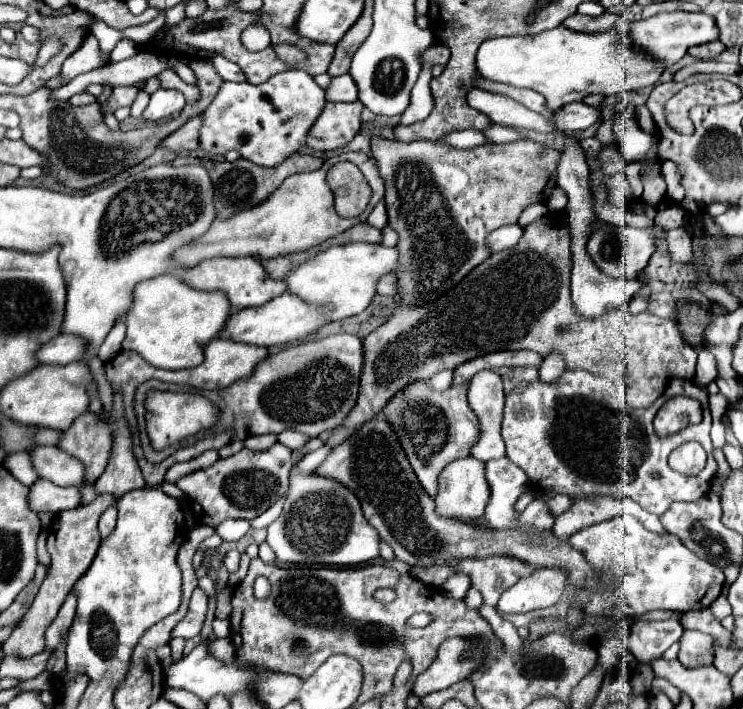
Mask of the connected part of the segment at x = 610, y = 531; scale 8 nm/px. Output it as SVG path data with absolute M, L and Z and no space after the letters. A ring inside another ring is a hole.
M618 516L592 524L568 538L574 550L580 550L592 568L600 574L608 590L578 590L577 601L588 616L640 616L650 610L690 612L708 608L722 592L724 574L708 560L690 552L676 536L648 532L636 518Z

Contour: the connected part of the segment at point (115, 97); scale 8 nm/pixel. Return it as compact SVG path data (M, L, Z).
M114 86L110 98L100 106L102 114L114 114L122 106L132 106L140 88L138 86Z

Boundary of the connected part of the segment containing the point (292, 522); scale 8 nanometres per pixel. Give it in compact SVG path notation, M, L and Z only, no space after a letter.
M296 468L290 474L290 488L288 498L284 502L284 510L278 516L278 520L268 526L268 538L266 538L276 558L284 564L326 564L326 566L364 564L378 556L378 540L380 540L378 532L362 516L360 502L348 488L344 488L334 480L320 478L314 474L302 476L296 472Z

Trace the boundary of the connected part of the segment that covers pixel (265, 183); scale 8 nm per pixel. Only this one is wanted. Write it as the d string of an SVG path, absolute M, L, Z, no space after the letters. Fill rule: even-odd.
M292 154L288 156L282 164L276 164L272 168L258 166L250 160L238 158L236 162L210 162L202 160L202 166L210 172L212 184L214 184L214 208L216 208L216 218L226 220L228 216L234 216L246 208L254 208L262 204L288 176L298 174L298 172L312 172L322 166L322 158L316 156L302 156L302 154Z

